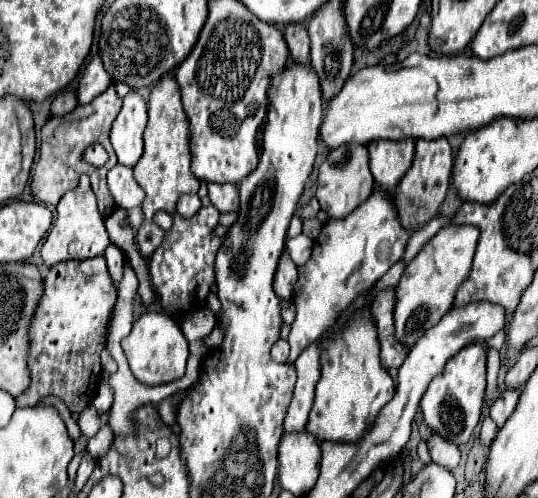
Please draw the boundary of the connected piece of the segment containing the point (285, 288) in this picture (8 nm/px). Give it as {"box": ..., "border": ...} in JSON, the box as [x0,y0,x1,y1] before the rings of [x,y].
{"box":[275,251,297,299],"border":[[[283,251],[281,259],[279,259],[279,267],[277,267],[277,275],[275,275],[275,293],[281,299],[291,299],[293,297],[293,287],[297,281],[297,267],[291,261],[289,253]]]}

